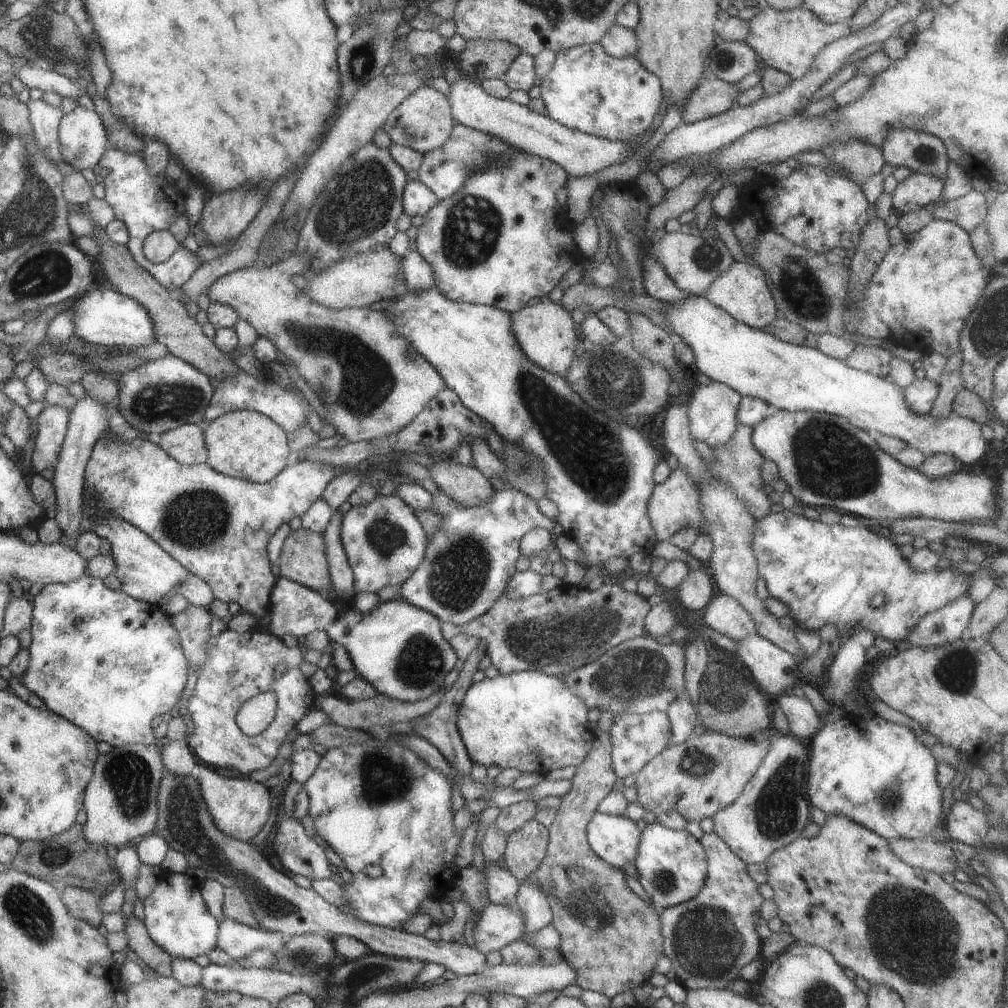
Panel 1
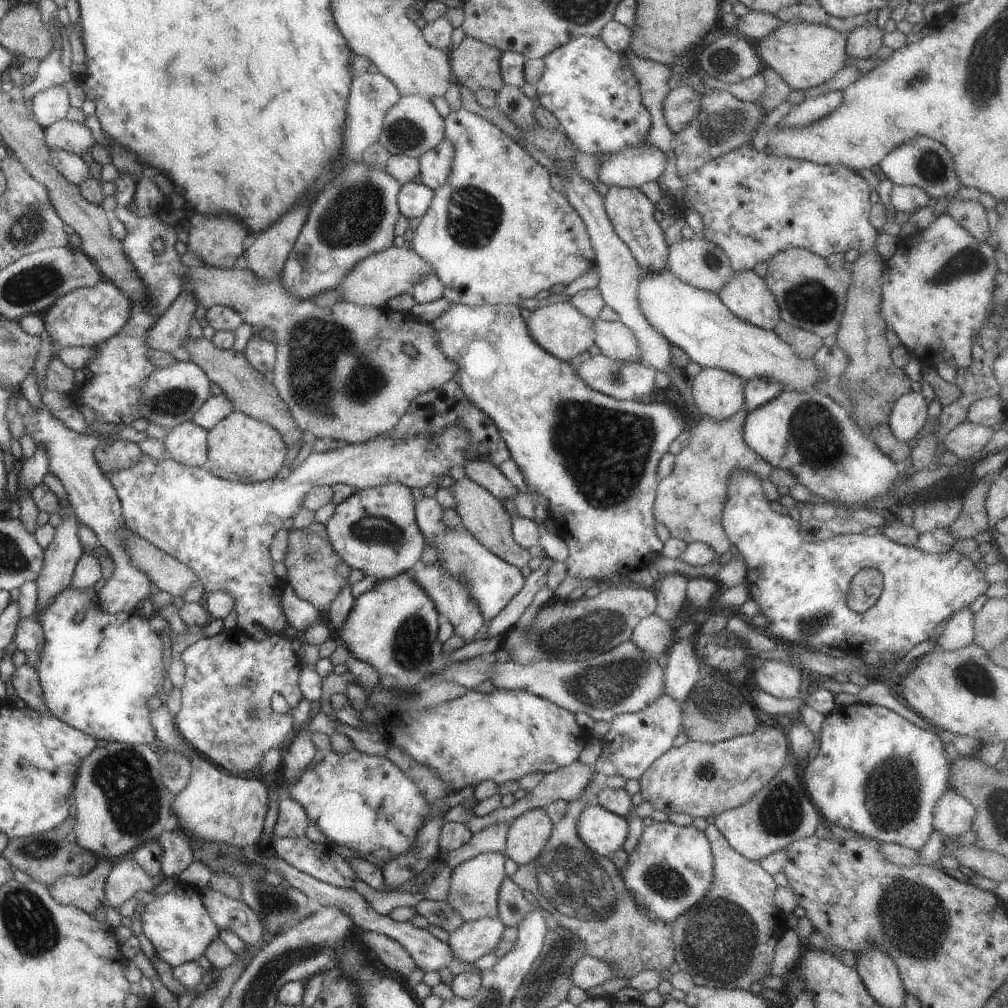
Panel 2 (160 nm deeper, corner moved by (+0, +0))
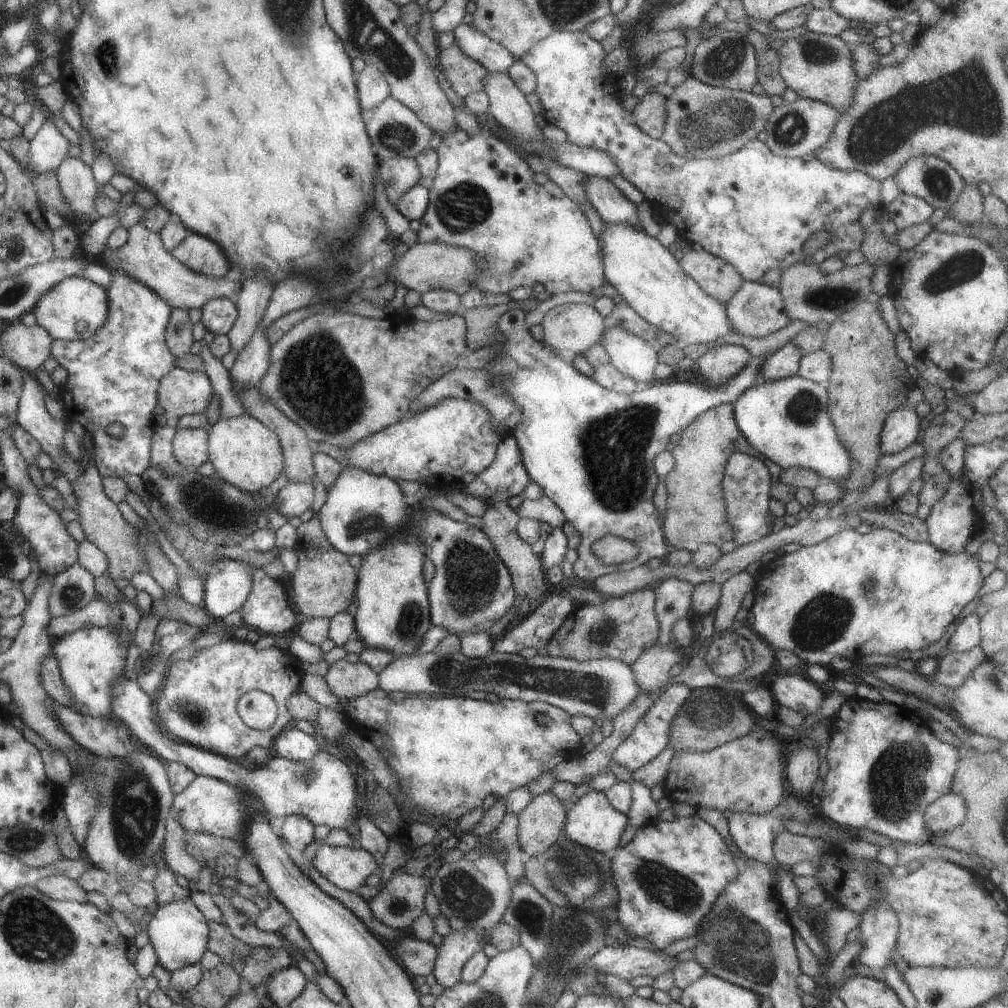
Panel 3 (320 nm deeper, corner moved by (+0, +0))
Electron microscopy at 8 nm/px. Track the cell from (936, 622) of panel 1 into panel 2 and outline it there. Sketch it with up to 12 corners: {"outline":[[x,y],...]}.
{"outline":[[958,611],[945,622],[937,648],[952,651],[972,643],[972,612]]}

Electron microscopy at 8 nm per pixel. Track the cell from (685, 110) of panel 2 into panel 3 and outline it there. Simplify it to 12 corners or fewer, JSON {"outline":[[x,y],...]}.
{"outline":[[645,93],[632,110],[639,131],[659,139],[664,97]]}

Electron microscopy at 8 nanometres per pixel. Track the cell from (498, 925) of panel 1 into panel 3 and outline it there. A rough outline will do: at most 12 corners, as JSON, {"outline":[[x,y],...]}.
{"outline":[[452,929],[437,947],[432,968],[444,989],[460,980],[479,949],[481,931]]}

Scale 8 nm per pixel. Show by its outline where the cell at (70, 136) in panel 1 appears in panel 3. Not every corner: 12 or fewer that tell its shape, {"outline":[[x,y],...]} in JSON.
{"outline":[[47,118],[29,141],[25,170],[54,171],[68,144]]}

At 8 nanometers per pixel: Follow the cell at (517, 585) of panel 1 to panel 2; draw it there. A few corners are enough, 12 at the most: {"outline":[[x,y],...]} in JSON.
{"outline":[[434,497],[416,525],[486,624],[521,590],[518,568],[441,520]]}

